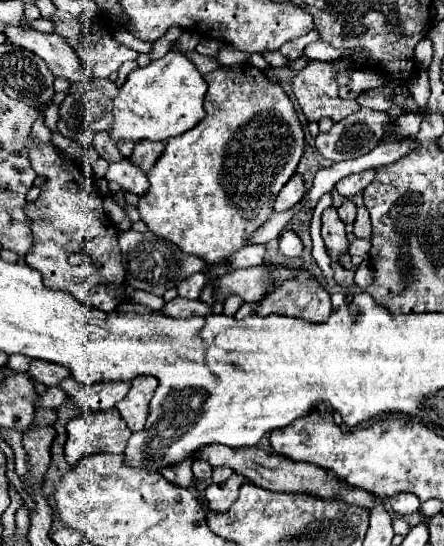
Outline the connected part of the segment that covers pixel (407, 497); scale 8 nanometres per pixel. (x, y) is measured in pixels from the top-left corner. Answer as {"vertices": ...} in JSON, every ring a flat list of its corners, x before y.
{"vertices":[[396,494,396,496,388,498,388,504,396,516,406,516,406,514,412,514,418,510,420,500,416,500,416,496,412,496,412,494]]}

